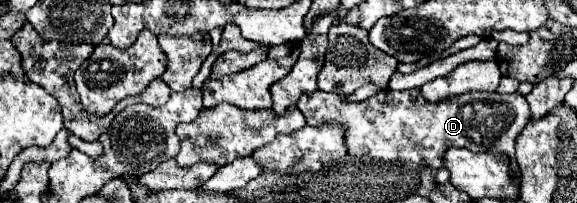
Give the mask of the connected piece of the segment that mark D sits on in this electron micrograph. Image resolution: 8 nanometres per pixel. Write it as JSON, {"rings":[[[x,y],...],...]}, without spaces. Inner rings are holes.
{"rings":[[[386,88],[378,96],[352,104],[344,96],[316,90],[304,94],[296,106],[308,126],[320,126],[322,122],[342,124],[346,128],[348,154],[352,156],[370,156],[384,162],[408,160],[432,168],[442,168],[442,156],[448,148],[466,148],[470,152],[506,154],[512,160],[512,170],[518,172],[514,144],[530,120],[530,108],[524,96],[498,92],[468,92],[428,104],[420,96],[420,88],[404,92]]]}

